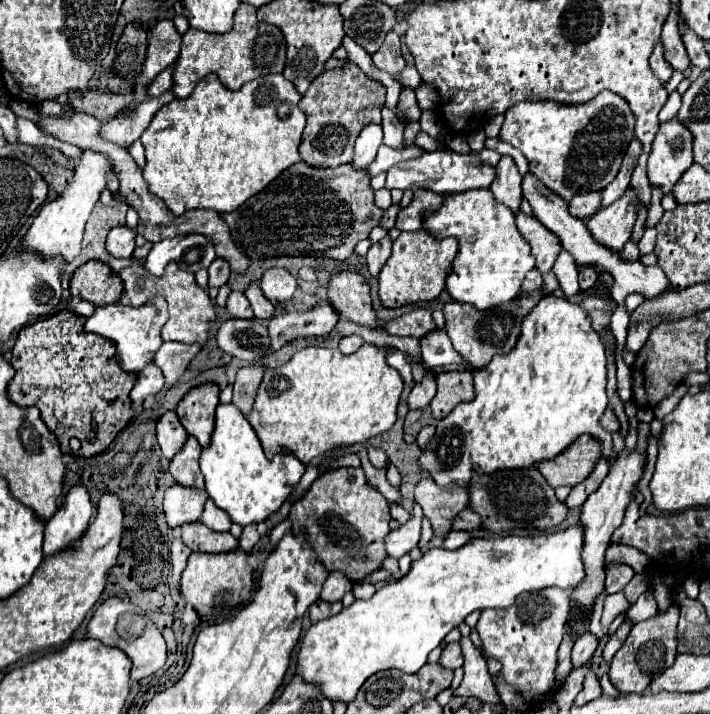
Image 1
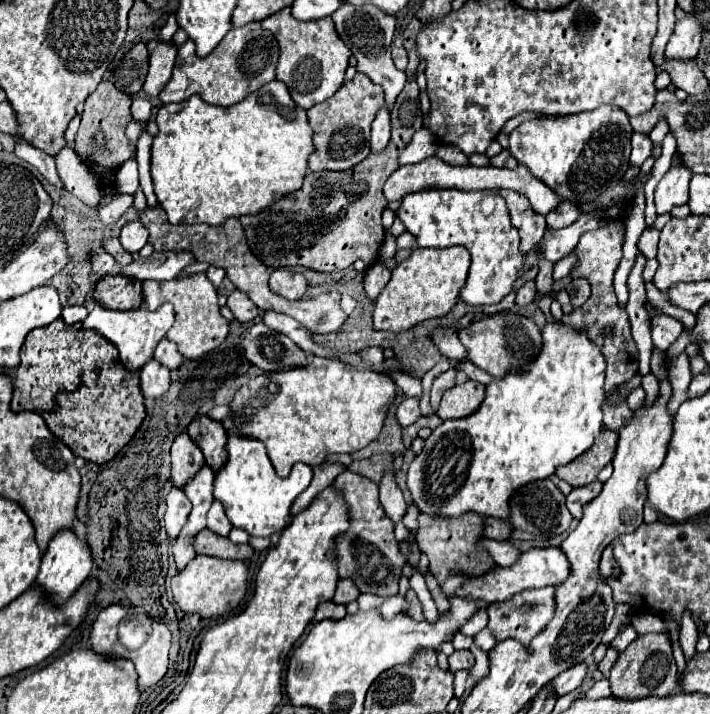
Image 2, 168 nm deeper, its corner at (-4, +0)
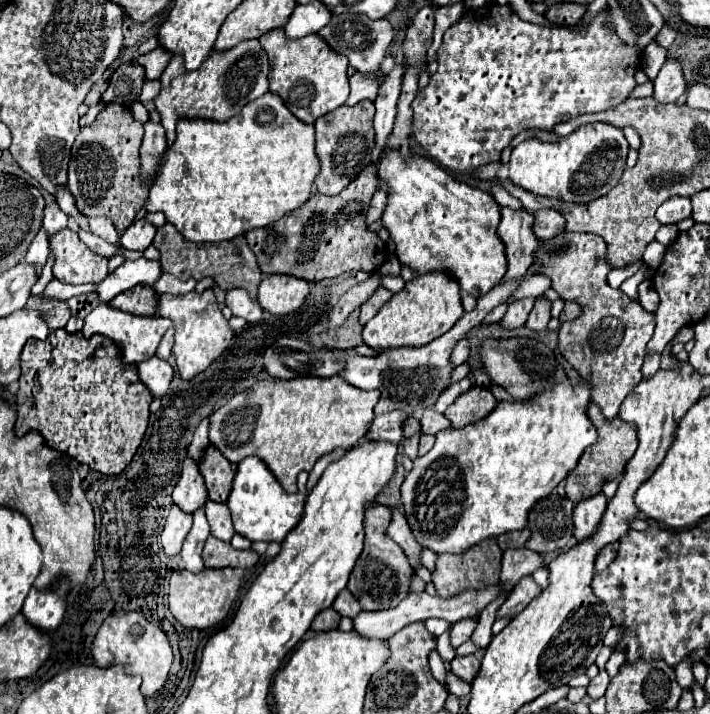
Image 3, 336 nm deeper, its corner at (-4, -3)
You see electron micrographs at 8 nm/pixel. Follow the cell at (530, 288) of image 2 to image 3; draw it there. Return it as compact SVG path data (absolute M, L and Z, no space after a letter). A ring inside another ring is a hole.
M527 297L527 299L517 299L517 301L509 303L509 309L507 309L505 317L501 319L501 325L509 327L509 329L511 329L511 327L519 327L519 325L523 325L523 323L527 321L529 311L533 309L533 301L535 301L535 299Z

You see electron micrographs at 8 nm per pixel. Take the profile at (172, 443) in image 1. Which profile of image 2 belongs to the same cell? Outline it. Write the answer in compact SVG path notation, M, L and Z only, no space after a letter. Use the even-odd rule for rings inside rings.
M185 432L175 438L171 446L171 460L173 460L171 480L175 488L185 488L185 484L191 478L195 478L195 474L203 468L205 462L199 446L195 446L195 442L191 442L191 438Z

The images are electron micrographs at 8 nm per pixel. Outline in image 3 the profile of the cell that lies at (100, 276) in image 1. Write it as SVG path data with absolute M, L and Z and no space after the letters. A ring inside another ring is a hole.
M135 285L135 289L129 289L127 293L119 293L119 297L115 297L115 301L109 301L109 305L133 315L155 315L157 293L153 287Z

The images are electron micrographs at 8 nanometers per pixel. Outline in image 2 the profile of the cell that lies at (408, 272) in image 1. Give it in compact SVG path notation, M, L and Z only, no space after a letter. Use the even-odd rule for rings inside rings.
M463 246L413 250L409 260L401 262L393 270L389 284L375 300L373 328L387 332L403 332L415 328L425 320L447 316L457 304L459 292L465 286L467 270L469 270L469 254L467 250L463 250Z

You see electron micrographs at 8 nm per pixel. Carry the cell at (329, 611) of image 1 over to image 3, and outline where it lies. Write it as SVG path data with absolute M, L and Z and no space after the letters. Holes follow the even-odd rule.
M329 607L329 609L325 609L325 611L321 611L321 613L315 615L311 629L313 629L313 631L329 631L329 629L337 629L337 627L339 627L339 621L341 621L341 615L335 613L335 609Z

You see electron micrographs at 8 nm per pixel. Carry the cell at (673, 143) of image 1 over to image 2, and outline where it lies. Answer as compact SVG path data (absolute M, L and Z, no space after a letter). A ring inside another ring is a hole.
M673 156L669 172L663 176L655 190L657 214L669 214L673 206L683 206L689 202L689 180L691 172L681 166L677 156Z

